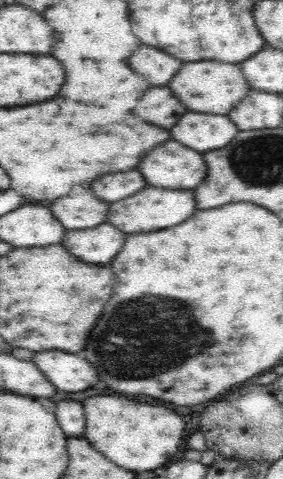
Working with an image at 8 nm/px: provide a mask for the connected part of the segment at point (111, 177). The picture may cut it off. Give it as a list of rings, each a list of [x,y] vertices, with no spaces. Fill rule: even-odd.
[[[137,170],[117,172],[117,174],[111,172],[111,174],[105,174],[105,176],[99,176],[91,184],[93,194],[103,202],[123,200],[125,196],[131,196],[131,194],[139,192],[141,188],[145,188],[145,180]]]

